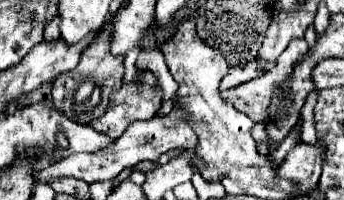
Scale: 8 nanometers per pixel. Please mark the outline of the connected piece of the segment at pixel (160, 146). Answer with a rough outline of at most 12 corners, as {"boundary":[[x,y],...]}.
{"boundary":[[173,110],[133,122],[109,148],[69,154],[37,172],[87,184],[113,180],[125,168],[197,136]]}

